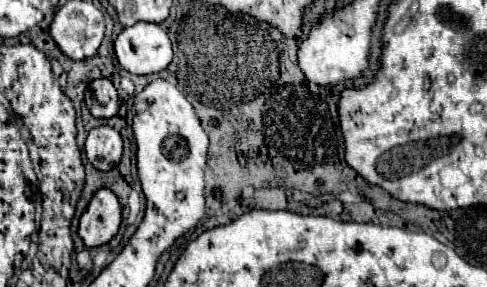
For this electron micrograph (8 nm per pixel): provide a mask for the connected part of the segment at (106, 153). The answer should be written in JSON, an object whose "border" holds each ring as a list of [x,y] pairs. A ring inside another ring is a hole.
{"border":[[[110,126],[92,128],[86,136],[86,158],[96,170],[112,170],[122,158],[122,138]]]}

